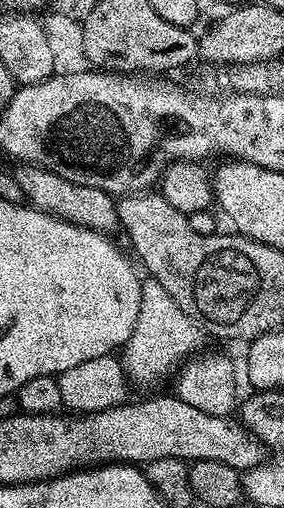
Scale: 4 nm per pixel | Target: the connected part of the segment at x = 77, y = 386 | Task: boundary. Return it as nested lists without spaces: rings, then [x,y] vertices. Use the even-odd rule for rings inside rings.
[[[148,278],[142,282],[140,309],[136,326],[129,340],[122,347],[122,366],[114,354],[105,354],[96,360],[86,360],[57,375],[60,384],[60,400],[67,411],[75,414],[91,414],[121,406],[126,398],[126,373],[138,384],[150,384],[156,376],[162,376],[181,365],[200,347],[202,331],[185,316],[183,310],[158,281]]]

